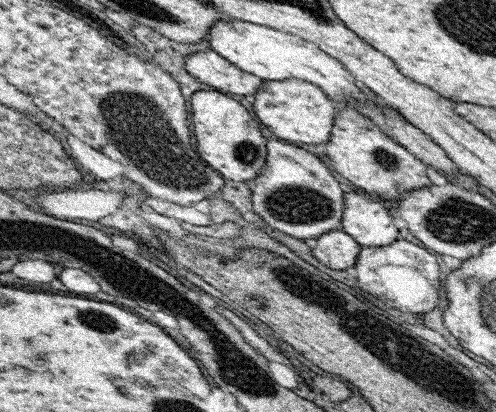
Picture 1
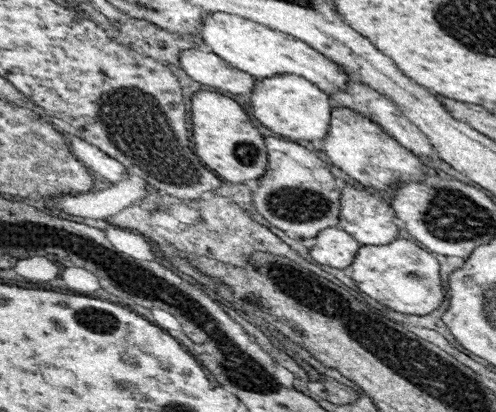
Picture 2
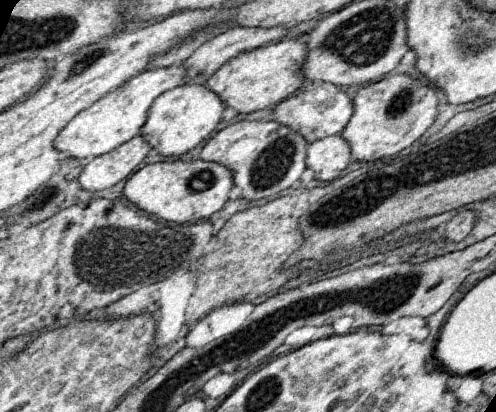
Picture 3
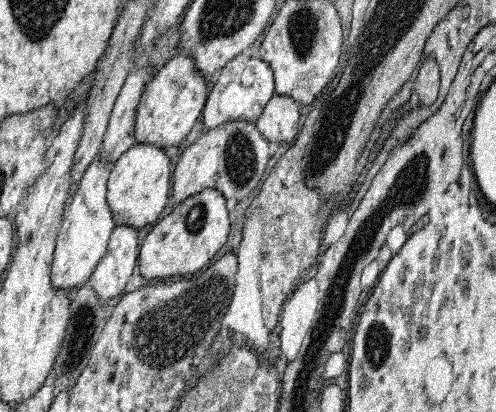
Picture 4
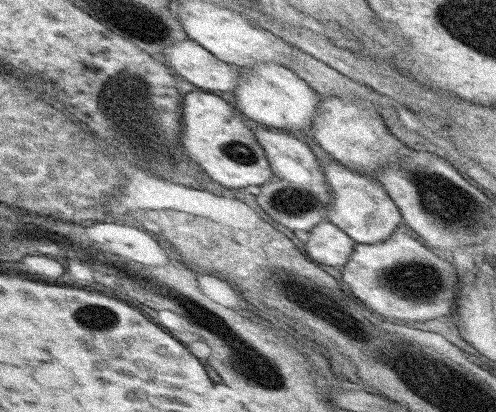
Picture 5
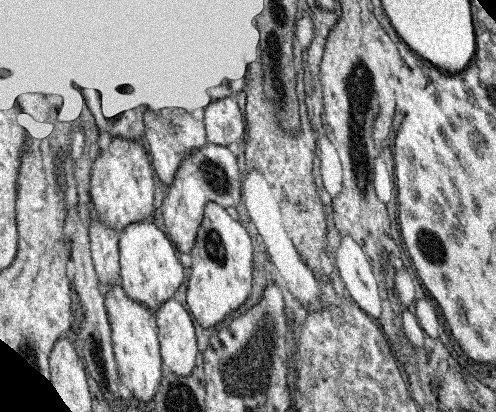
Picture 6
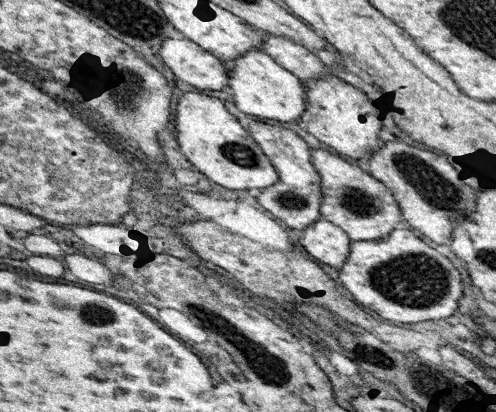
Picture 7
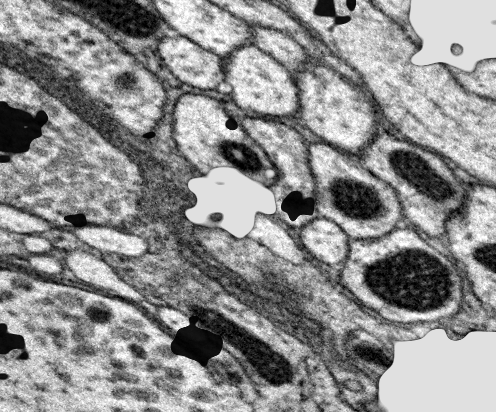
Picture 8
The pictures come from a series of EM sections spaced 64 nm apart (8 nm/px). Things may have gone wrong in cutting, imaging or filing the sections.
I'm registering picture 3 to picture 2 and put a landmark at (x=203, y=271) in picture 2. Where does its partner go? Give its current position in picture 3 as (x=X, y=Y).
(x=279, y=279)

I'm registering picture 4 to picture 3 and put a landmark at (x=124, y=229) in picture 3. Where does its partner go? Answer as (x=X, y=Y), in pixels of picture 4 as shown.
(x=166, y=302)

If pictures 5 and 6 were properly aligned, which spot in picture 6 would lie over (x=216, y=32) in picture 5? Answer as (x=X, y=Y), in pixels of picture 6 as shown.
(x=139, y=345)

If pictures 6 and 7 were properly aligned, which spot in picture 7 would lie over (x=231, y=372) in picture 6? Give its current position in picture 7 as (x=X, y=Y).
(x=135, y=83)

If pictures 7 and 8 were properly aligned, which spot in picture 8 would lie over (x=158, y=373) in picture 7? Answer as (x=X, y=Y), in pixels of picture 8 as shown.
(x=158, y=373)

